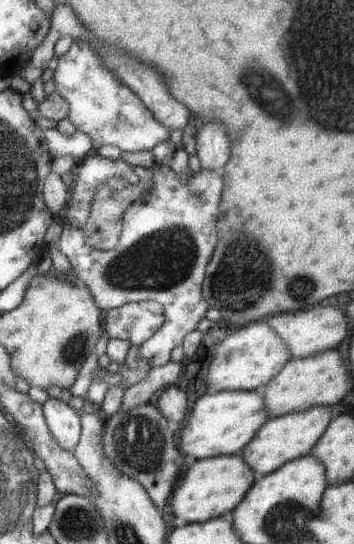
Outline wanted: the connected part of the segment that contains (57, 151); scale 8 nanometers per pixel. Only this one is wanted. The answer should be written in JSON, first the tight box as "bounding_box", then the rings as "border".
{"bounding_box":[44,128,93,162],"border":[[[45,128],[44,133],[47,149],[55,158],[73,156],[80,162],[93,149],[93,140],[85,132],[75,130],[71,134],[64,134],[57,128]]]}

